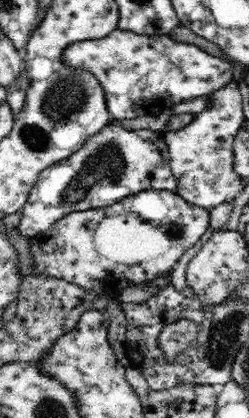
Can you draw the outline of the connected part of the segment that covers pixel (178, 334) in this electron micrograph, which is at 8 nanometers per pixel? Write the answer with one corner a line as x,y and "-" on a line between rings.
182,319
166,325
158,335
158,346
163,351
163,357
170,364
177,362
178,353
191,346
198,334
198,325
190,320

